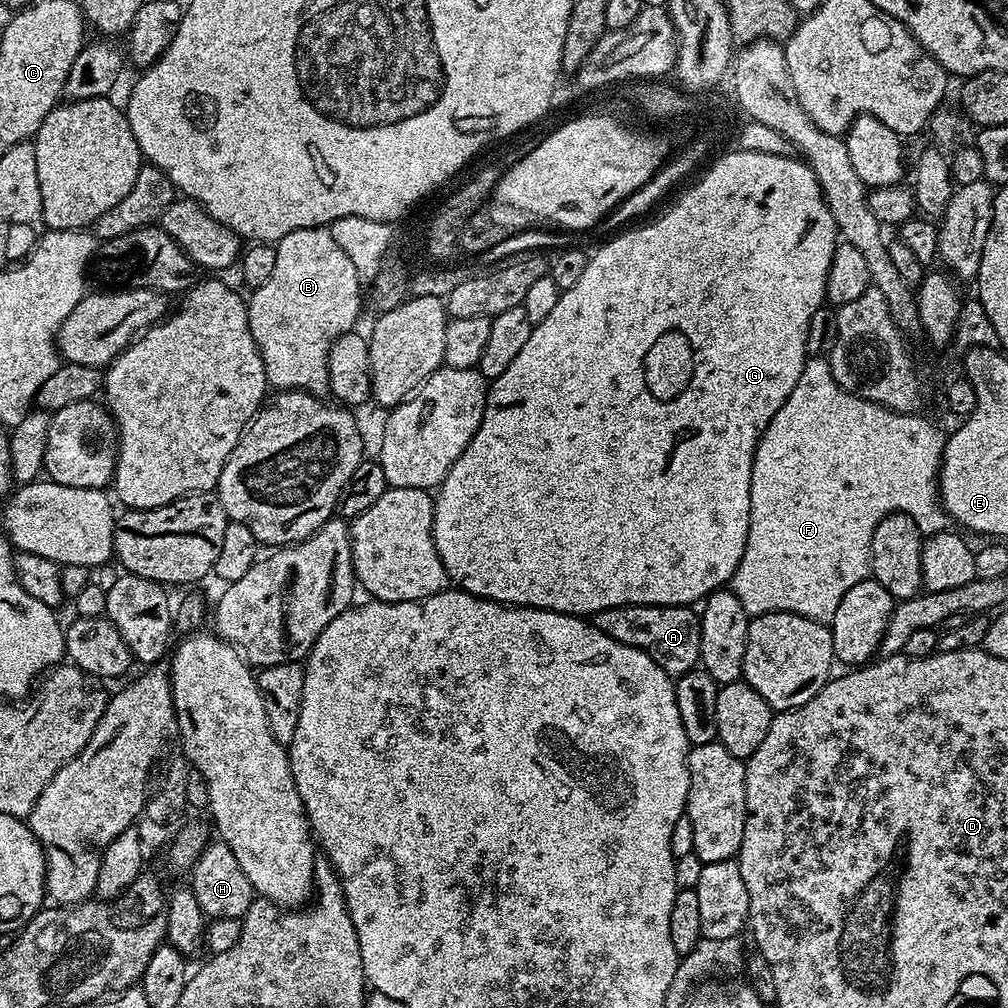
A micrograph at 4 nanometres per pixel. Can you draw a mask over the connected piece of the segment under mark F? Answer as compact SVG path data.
M812 356L805 360L802 374L798 374L798 382L794 390L790 390L790 398L782 402L778 414L766 426L762 438L754 454L752 481L750 482L750 530L746 538L746 550L742 550L742 562L738 562L738 570L734 570L730 581L730 590L742 602L749 617L761 616L767 612L793 612L802 618L810 618L819 624L831 625L834 614L842 598L850 590L850 586L858 586L858 582L869 579L872 563L870 562L870 538L874 538L874 530L882 518L892 512L905 512L920 527L925 537L933 536L936 532L945 531L949 527L950 517L942 510L938 495L938 477L940 460L944 457L945 433L940 433L926 417L921 414L895 412L875 404L869 400L850 394L838 382L832 373L832 365L824 356Z

